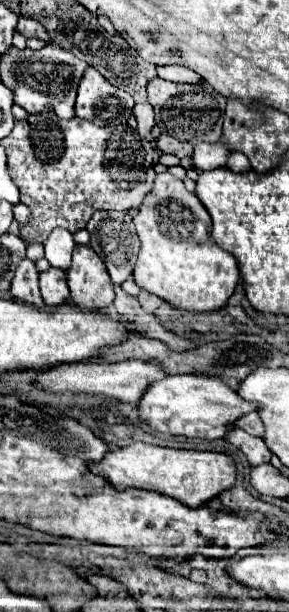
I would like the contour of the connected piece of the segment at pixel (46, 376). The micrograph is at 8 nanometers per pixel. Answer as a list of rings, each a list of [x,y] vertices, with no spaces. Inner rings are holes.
[[[122,360],[114,364],[98,364],[98,362],[78,362],[78,364],[62,364],[58,368],[46,370],[38,376],[36,386],[50,390],[50,392],[90,392],[90,394],[102,394],[116,398],[120,402],[138,402],[146,388],[162,378],[166,378],[168,372],[156,362],[146,360]]]

